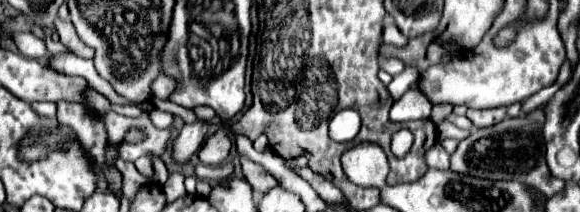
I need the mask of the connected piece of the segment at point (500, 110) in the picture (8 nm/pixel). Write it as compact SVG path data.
M495 107L495 109L483 109L483 111L475 111L469 109L467 117L473 121L473 125L477 127L491 127L499 121L503 121L507 115L507 107Z

